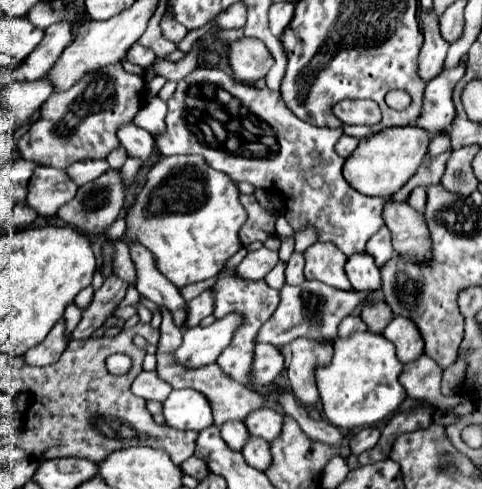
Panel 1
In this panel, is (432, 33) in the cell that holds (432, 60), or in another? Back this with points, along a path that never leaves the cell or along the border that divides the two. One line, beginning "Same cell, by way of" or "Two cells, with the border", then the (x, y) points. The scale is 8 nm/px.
Same cell, by way of (429, 59)

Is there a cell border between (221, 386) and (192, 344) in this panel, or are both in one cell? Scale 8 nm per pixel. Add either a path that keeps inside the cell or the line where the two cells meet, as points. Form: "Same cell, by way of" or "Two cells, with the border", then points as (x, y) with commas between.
Two cells, with the border (182, 331), (182, 344), (174, 353), (178, 363), (189, 368), (200, 368), (201, 366), (216, 363)

